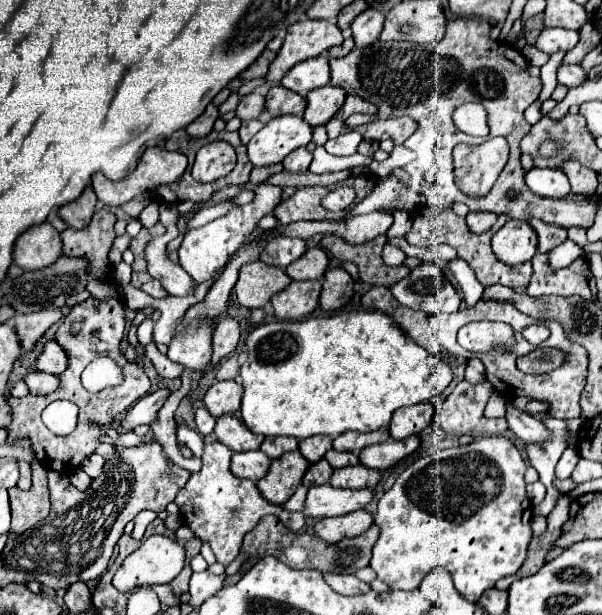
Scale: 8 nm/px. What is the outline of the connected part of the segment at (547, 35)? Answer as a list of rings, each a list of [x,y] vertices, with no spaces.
[[[545,27],[541,29],[535,47],[543,53],[553,55],[555,51],[569,51],[571,47],[575,47],[579,41],[579,33],[577,31],[569,31],[569,29],[559,29],[559,27]]]

